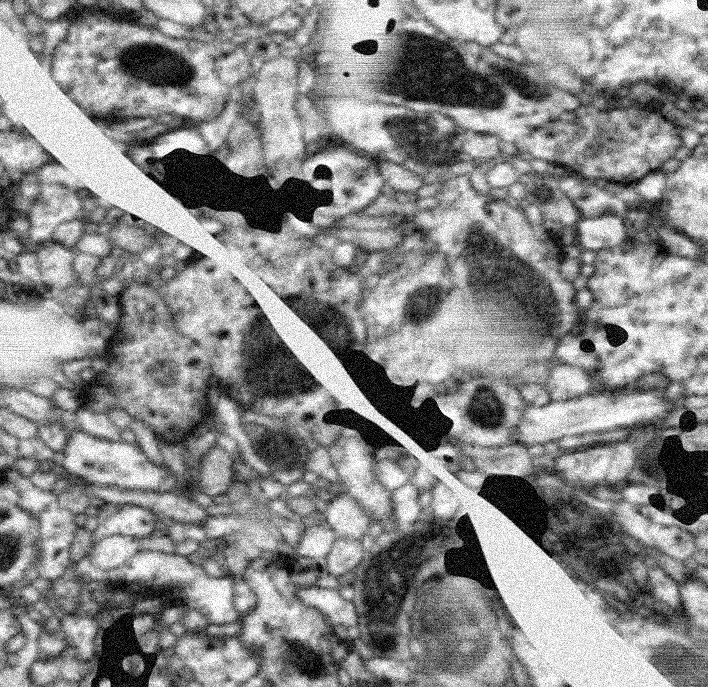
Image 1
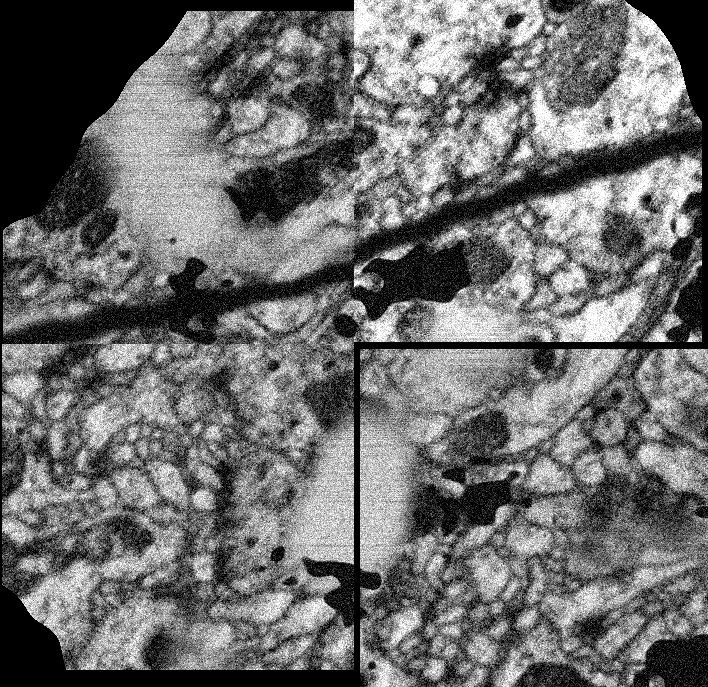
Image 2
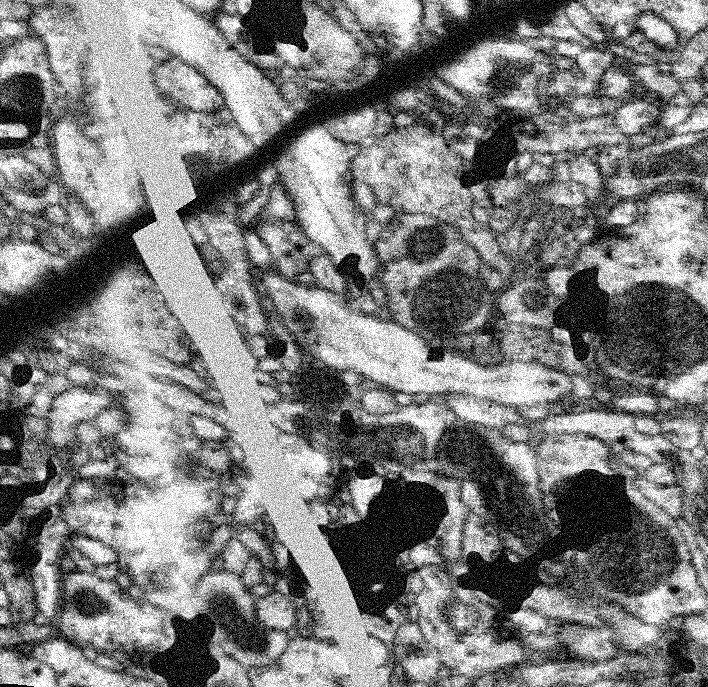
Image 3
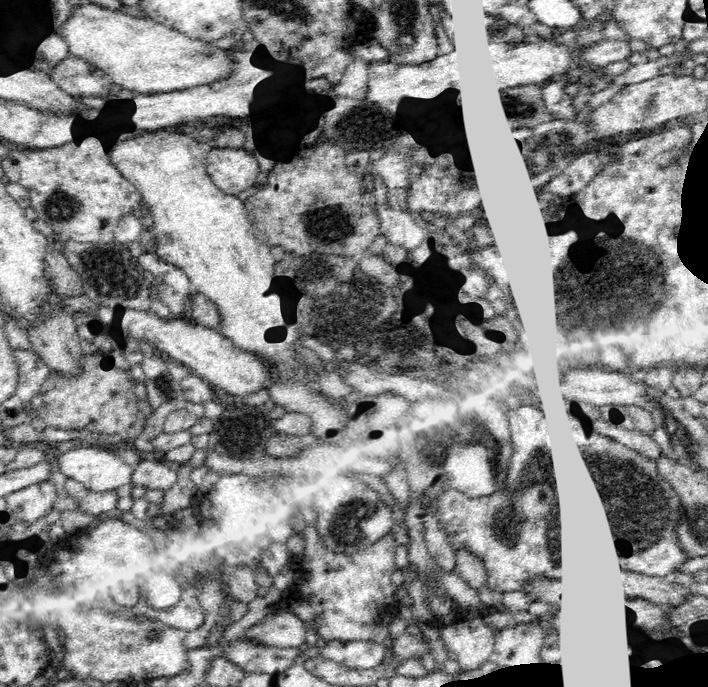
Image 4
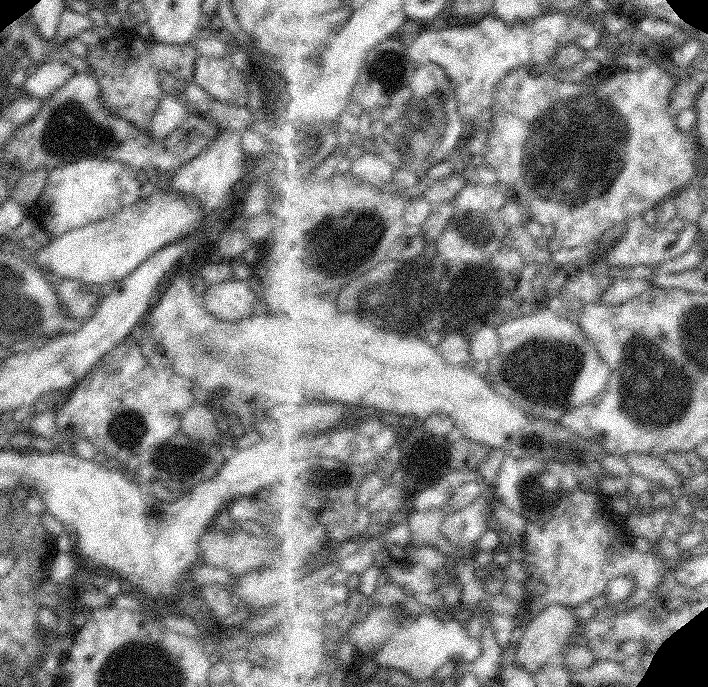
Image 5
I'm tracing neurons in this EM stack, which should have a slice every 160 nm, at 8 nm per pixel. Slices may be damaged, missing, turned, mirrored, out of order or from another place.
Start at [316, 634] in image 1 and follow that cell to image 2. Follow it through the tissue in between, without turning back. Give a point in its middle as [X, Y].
[537, 684]

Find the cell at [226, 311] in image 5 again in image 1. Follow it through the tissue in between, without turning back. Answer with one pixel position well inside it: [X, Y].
[338, 184]

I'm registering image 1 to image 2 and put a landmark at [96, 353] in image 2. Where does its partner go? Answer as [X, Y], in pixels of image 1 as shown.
[141, 130]

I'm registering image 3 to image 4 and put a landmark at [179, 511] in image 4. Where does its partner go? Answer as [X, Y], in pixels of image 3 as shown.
[214, 466]

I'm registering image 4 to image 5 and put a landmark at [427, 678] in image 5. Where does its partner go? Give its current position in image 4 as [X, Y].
[127, 606]

